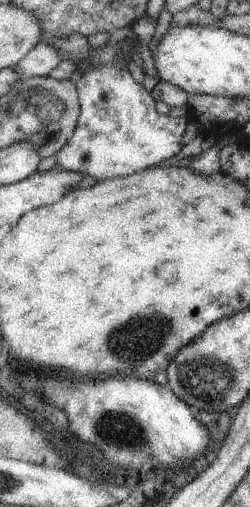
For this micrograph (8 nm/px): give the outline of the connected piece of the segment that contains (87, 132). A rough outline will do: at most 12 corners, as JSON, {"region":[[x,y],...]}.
{"region":[[127,63],[91,67],[55,155],[105,181],[185,146]]}

